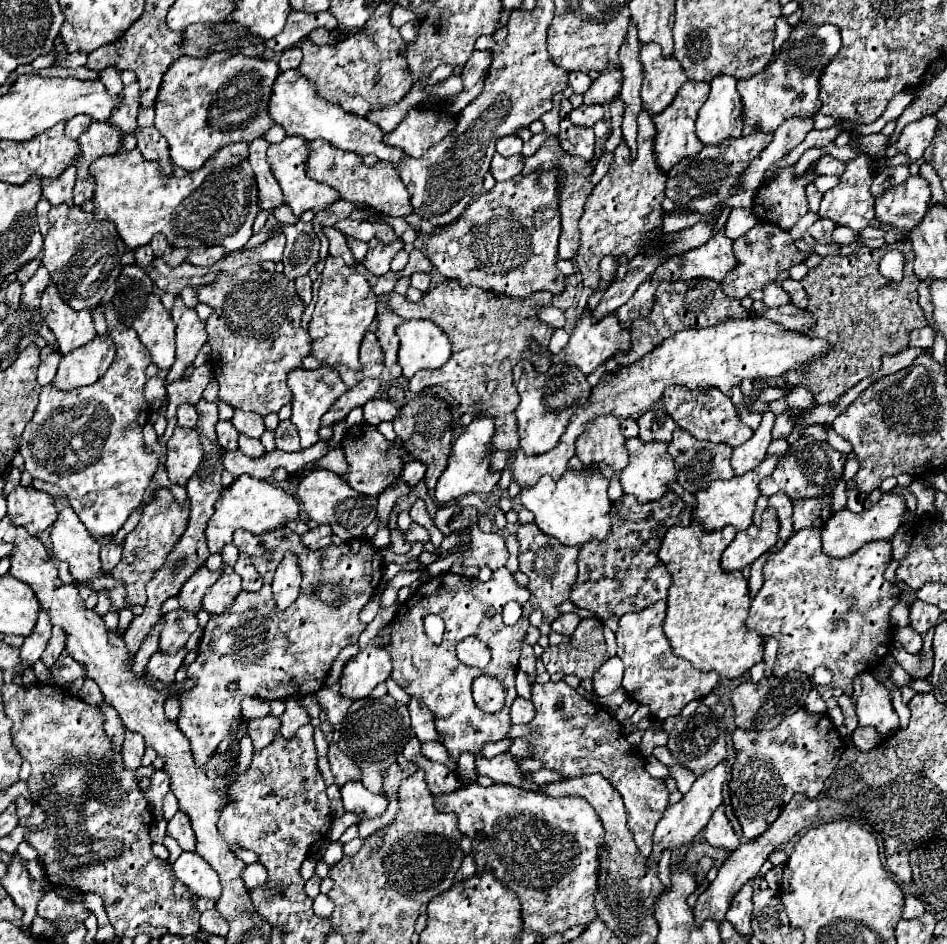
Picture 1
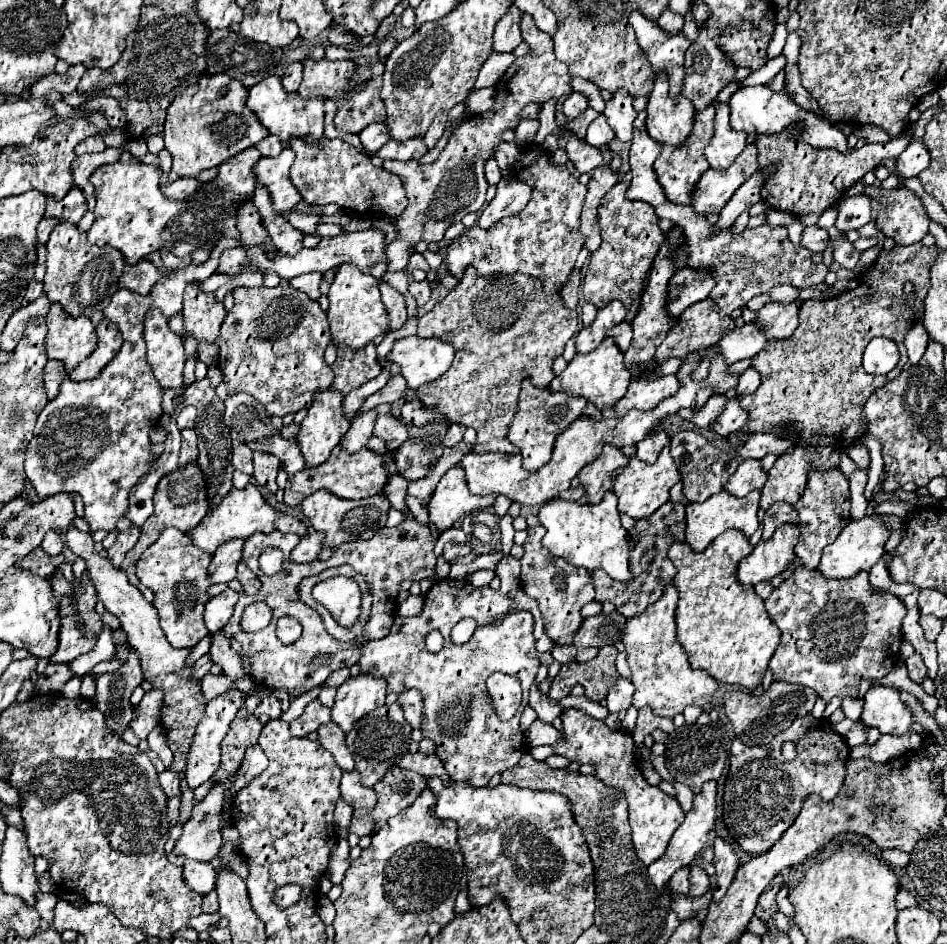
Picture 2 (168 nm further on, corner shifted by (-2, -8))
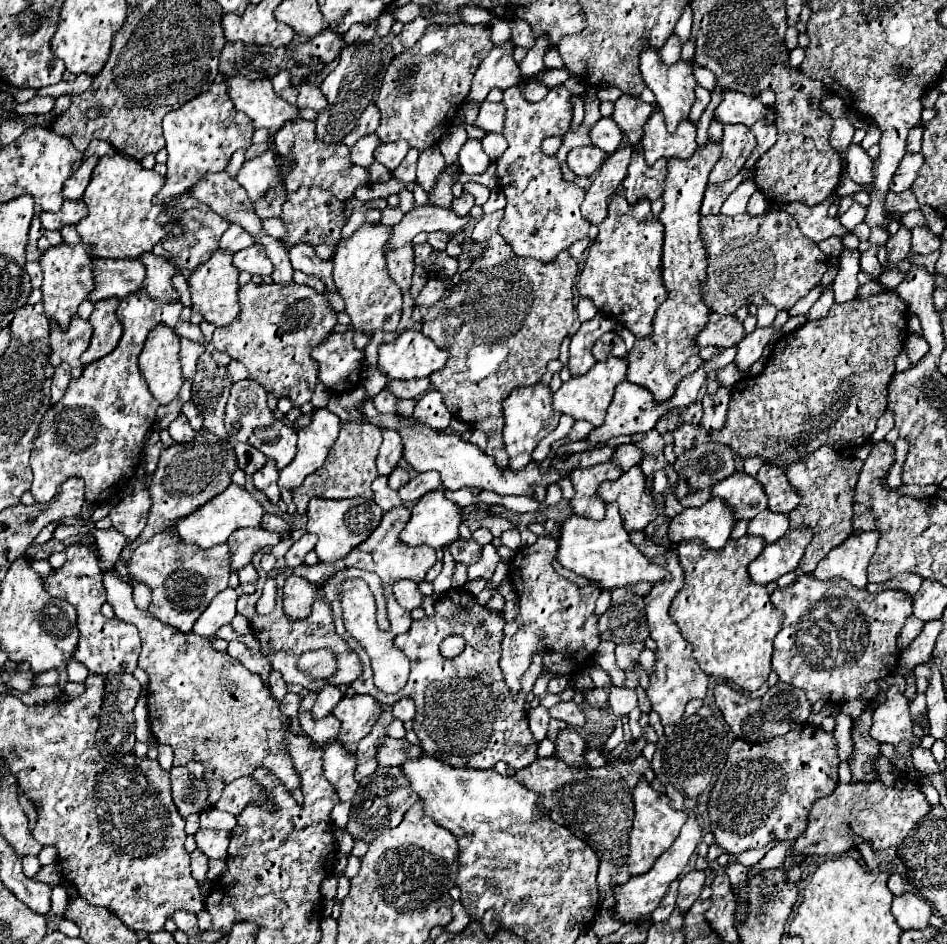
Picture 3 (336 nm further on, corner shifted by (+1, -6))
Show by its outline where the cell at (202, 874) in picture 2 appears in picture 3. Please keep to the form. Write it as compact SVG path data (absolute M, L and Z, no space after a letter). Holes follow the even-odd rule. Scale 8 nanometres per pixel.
M194 851L190 853L190 859L192 859L192 877L200 883L206 879L206 871L208 871L208 857L202 853L202 851Z

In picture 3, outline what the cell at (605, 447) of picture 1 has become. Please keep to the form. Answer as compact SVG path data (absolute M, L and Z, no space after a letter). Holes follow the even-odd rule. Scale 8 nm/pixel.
M614 461L598 463L588 469L576 467L570 471L570 481L576 489L576 495L572 499L572 511L580 517L588 519L602 519L606 503L598 497L598 487L602 481L618 479L622 475L622 469Z

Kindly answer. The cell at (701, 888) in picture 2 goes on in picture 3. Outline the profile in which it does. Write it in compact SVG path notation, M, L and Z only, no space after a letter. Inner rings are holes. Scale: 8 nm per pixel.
M694 869L694 871L686 873L686 875L682 875L676 907L682 909L682 911L688 911L700 899L704 883L706 883L706 873L704 871L696 871Z

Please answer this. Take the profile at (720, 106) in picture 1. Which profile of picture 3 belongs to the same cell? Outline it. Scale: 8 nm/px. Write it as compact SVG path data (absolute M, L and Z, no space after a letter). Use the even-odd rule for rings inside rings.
M724 125L722 157L710 171L710 183L722 183L734 177L744 167L754 145L756 145L756 139L748 127Z

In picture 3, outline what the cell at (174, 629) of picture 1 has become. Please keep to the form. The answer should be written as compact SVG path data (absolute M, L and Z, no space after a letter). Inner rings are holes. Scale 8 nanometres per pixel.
M168 527L156 533L150 541L142 543L130 557L130 563L116 563L118 573L128 581L128 573L132 579L146 583L152 589L152 603L148 611L158 617L162 623L176 627L182 633L190 633L196 619L210 605L210 601L228 587L228 561L230 549L228 545L214 545L210 549L202 549L194 543L186 543L176 527Z

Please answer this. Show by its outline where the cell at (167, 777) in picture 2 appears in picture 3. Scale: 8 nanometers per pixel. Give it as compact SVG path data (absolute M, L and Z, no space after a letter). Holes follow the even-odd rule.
M172 767L170 781L172 781L172 799L174 805L178 807L178 813L182 817L190 813L200 813L208 795L208 787L204 779L190 781L186 767Z

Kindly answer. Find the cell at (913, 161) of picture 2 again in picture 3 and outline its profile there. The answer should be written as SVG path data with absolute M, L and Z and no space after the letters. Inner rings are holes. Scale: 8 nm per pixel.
M906 153L894 173L894 179L890 183L890 191L894 193L900 193L900 191L906 191L912 187L916 175L918 175L918 169L922 167L924 163L924 155L922 153Z

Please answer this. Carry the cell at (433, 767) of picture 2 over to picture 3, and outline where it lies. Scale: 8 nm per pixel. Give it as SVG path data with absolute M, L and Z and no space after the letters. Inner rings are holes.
M386 737L382 739L382 745L378 749L378 763L380 765L402 765L410 759L418 759L422 755L420 745L412 745L408 741Z

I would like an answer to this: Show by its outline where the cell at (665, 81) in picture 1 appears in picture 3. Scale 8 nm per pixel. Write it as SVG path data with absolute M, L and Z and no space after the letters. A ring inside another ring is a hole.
M654 107L650 119L646 121L644 137L642 137L642 151L644 151L646 163L654 165L656 159L660 157L688 159L692 157L694 149L696 149L696 125L690 119L682 119L676 131L670 133L664 125L662 111Z

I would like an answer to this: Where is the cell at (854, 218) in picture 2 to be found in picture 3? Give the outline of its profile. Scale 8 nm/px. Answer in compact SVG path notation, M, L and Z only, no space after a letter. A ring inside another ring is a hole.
M852 203L850 209L840 217L840 223L842 223L848 231L852 231L858 223L864 221L864 217L866 217L866 207L860 205L860 203Z

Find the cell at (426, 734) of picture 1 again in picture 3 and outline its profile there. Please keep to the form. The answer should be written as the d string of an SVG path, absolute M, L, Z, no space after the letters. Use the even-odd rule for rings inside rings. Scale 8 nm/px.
M404 697L404 699L396 701L396 703L392 705L392 713L394 713L394 717L400 719L402 723L412 721L412 719L414 719L414 701L412 701L410 697Z

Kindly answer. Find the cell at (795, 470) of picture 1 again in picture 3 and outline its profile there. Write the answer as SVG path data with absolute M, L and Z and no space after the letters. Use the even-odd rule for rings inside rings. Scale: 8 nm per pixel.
M764 463L758 471L756 479L764 487L764 493L768 495L768 509L776 513L788 513L800 503L800 495L790 487L786 481L784 471L774 467L772 463Z

